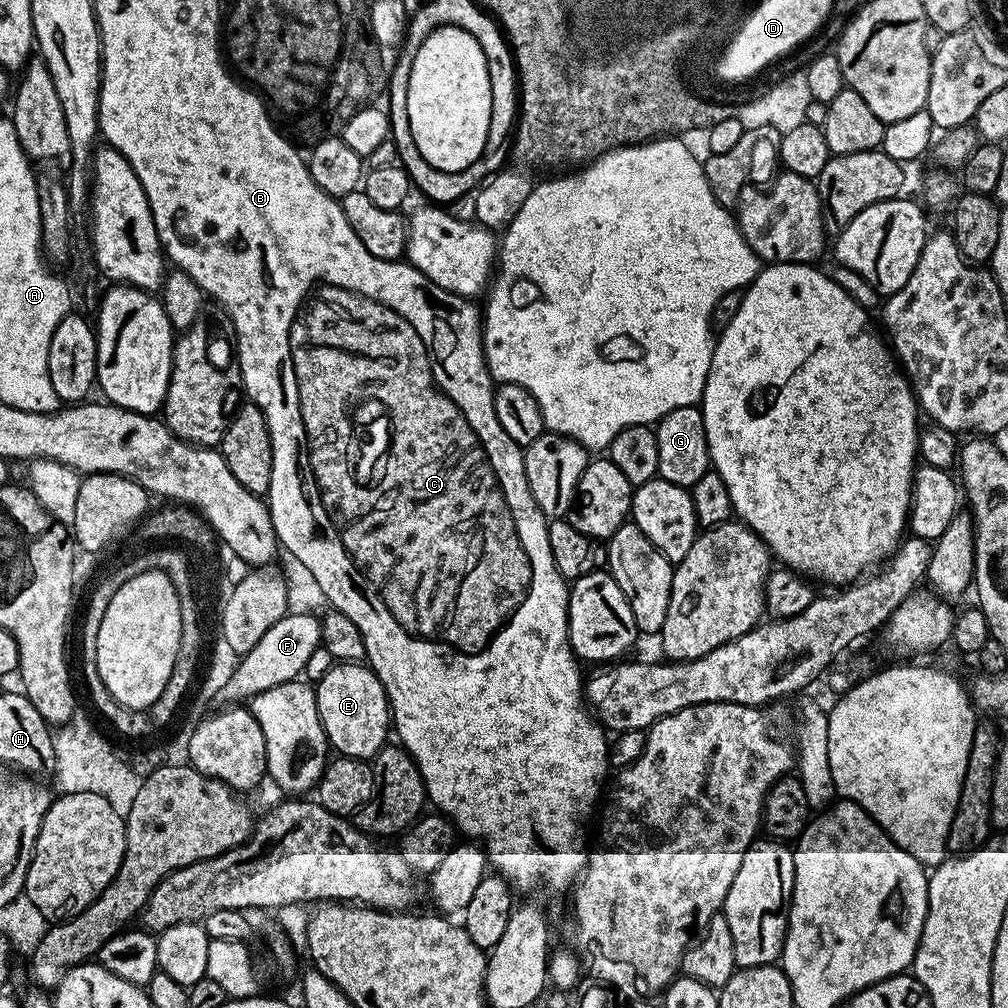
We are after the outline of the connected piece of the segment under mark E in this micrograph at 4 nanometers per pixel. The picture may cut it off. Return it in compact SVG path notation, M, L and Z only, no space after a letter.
M336 662L314 687L318 714L329 745L341 756L367 761L375 758L390 740L390 709L386 690L371 668L363 663Z

